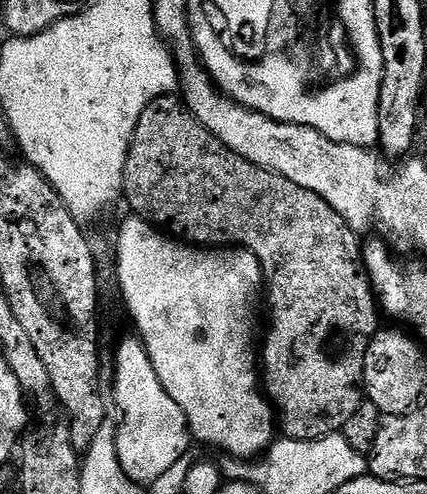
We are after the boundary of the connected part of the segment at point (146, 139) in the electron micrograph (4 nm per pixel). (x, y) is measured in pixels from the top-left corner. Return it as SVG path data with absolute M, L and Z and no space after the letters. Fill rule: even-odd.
M168 95L153 99L141 119L137 122L136 130L133 133L132 143L128 149L128 159L125 163L122 196L127 199L127 205L132 214L145 219L156 229L178 239L186 241L189 245L200 247L238 247L248 249L257 259L263 268L263 280L269 286L269 297L271 293L271 330L267 333L267 342L261 345L261 381L265 386L266 396L277 414L277 425L283 437L292 437L298 441L312 441L328 437L331 433L338 433L343 425L365 404L365 386L363 384L363 372L365 371L365 355L371 342L371 338L380 332L379 317L381 309L377 304L375 290L371 288L371 280L367 278L367 270L363 268L363 255L361 252L361 241L355 230L349 227L321 195L313 191L305 191L297 187L289 179L285 179L276 173L270 173L260 165L249 163L249 159L241 159L221 139L217 139L203 126L202 123L187 109L186 104L178 96Z

